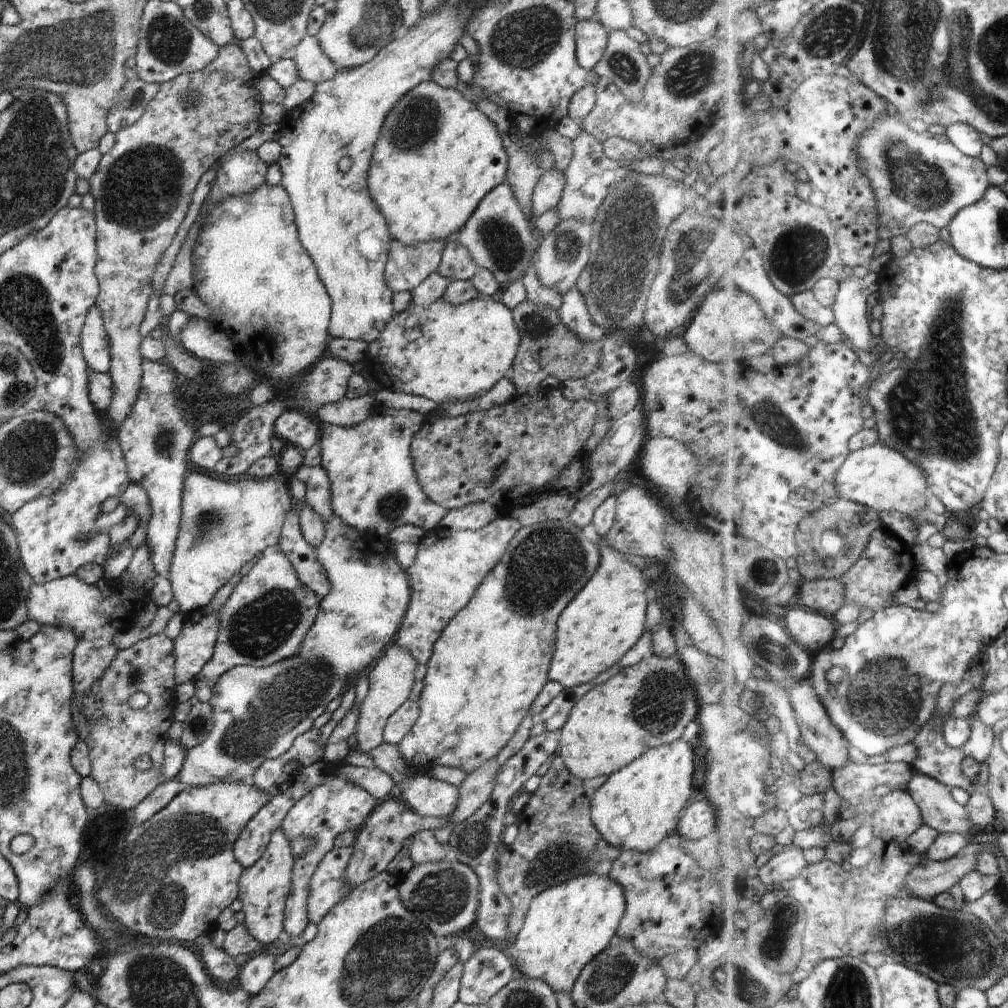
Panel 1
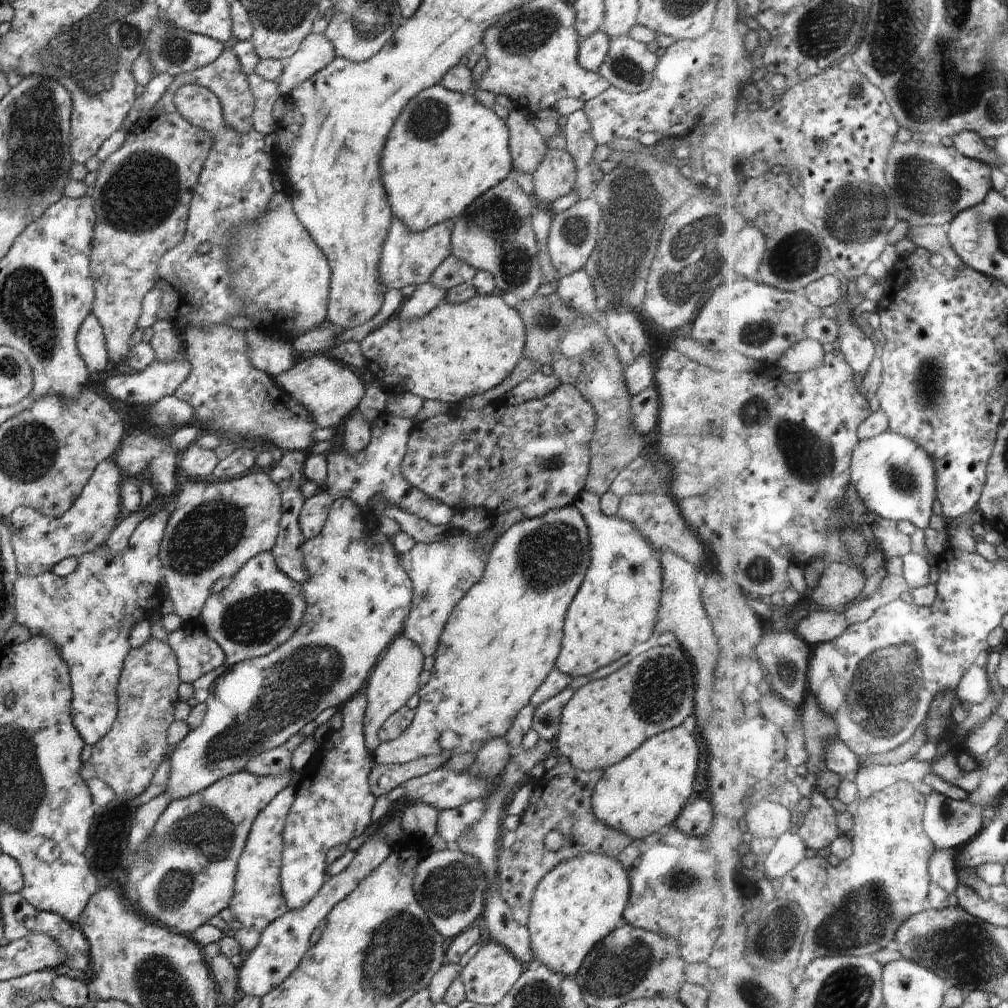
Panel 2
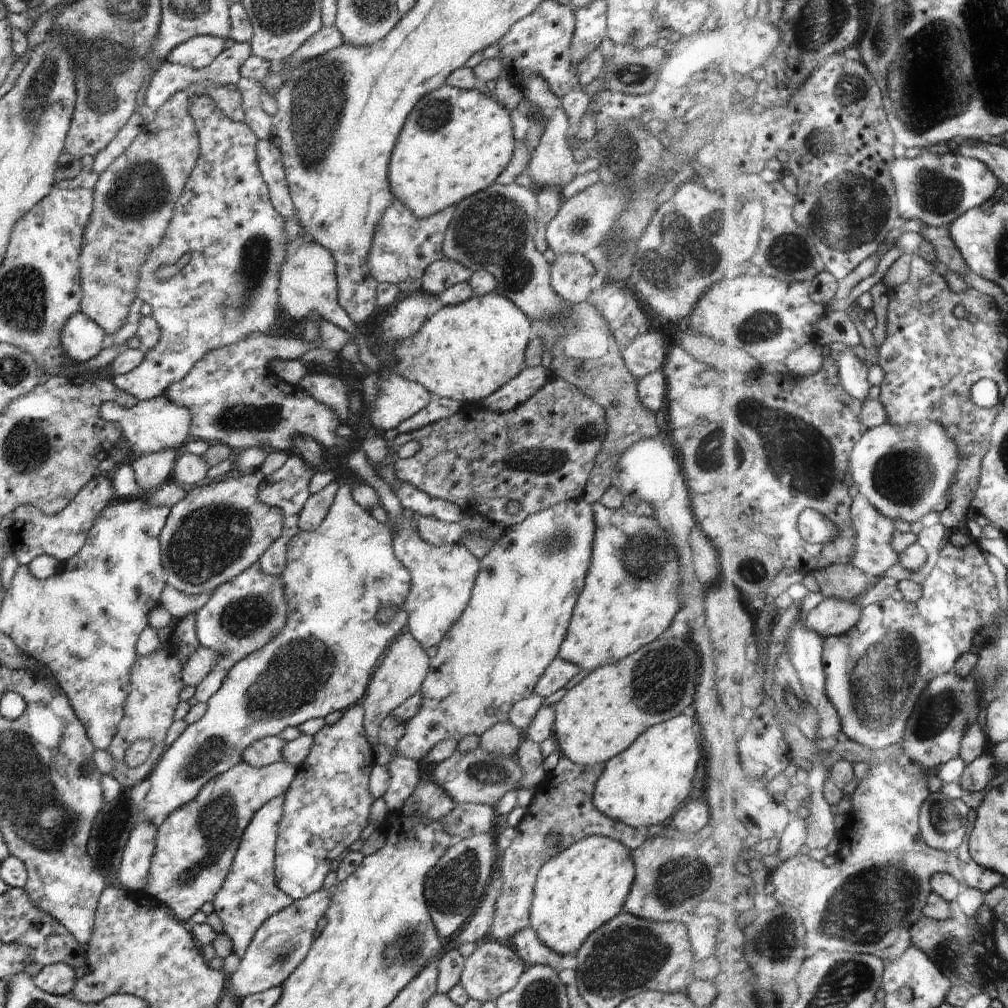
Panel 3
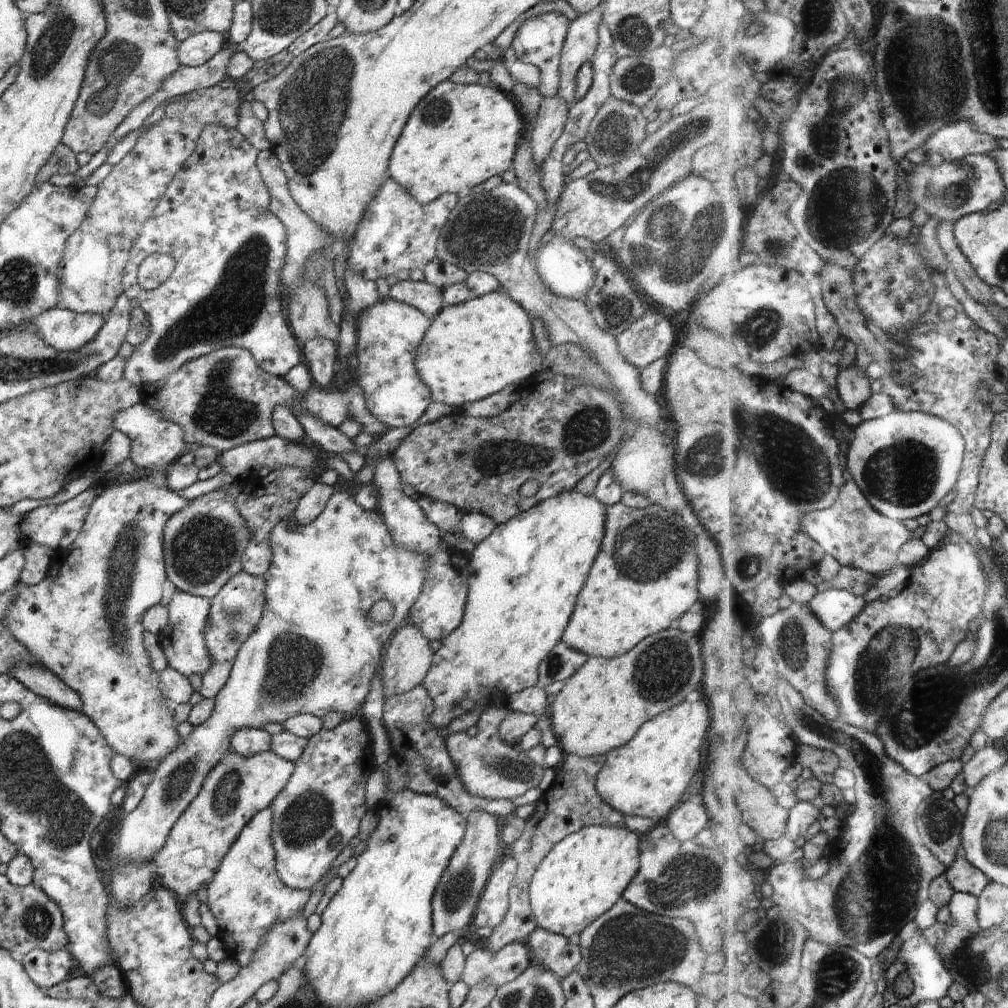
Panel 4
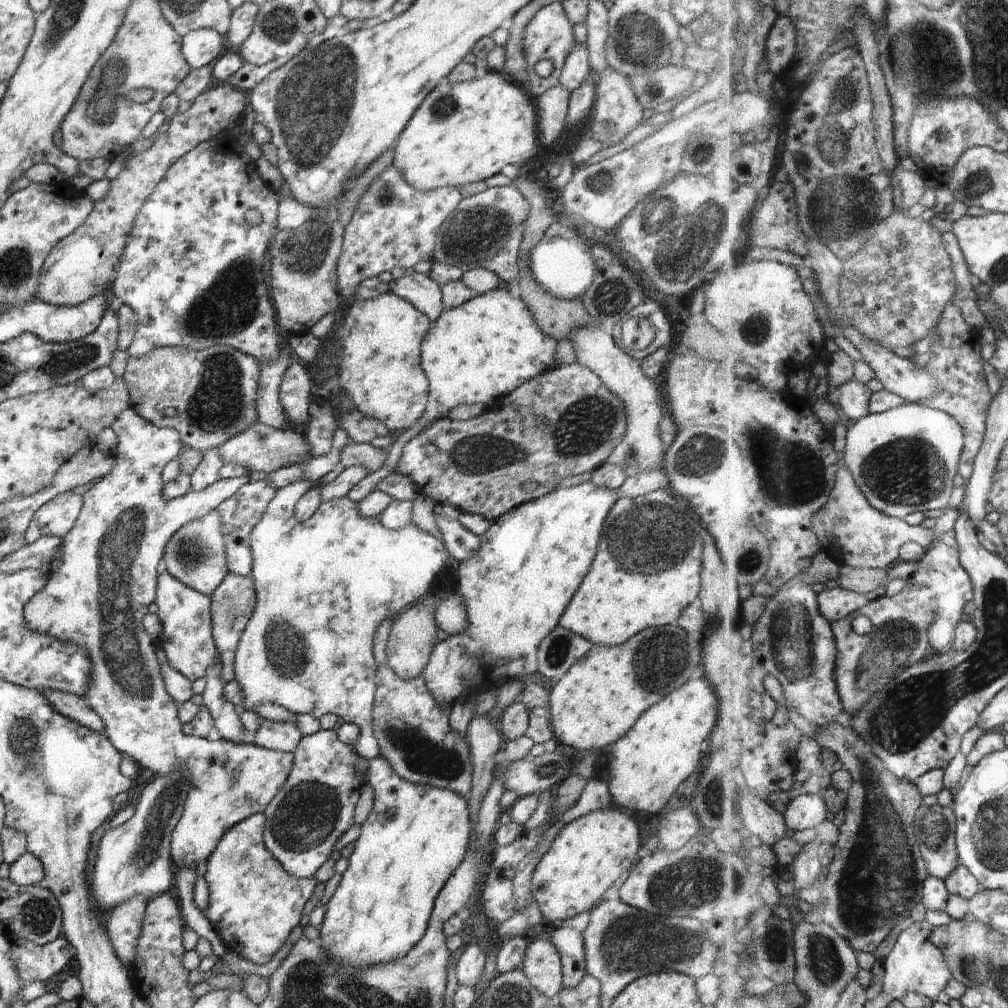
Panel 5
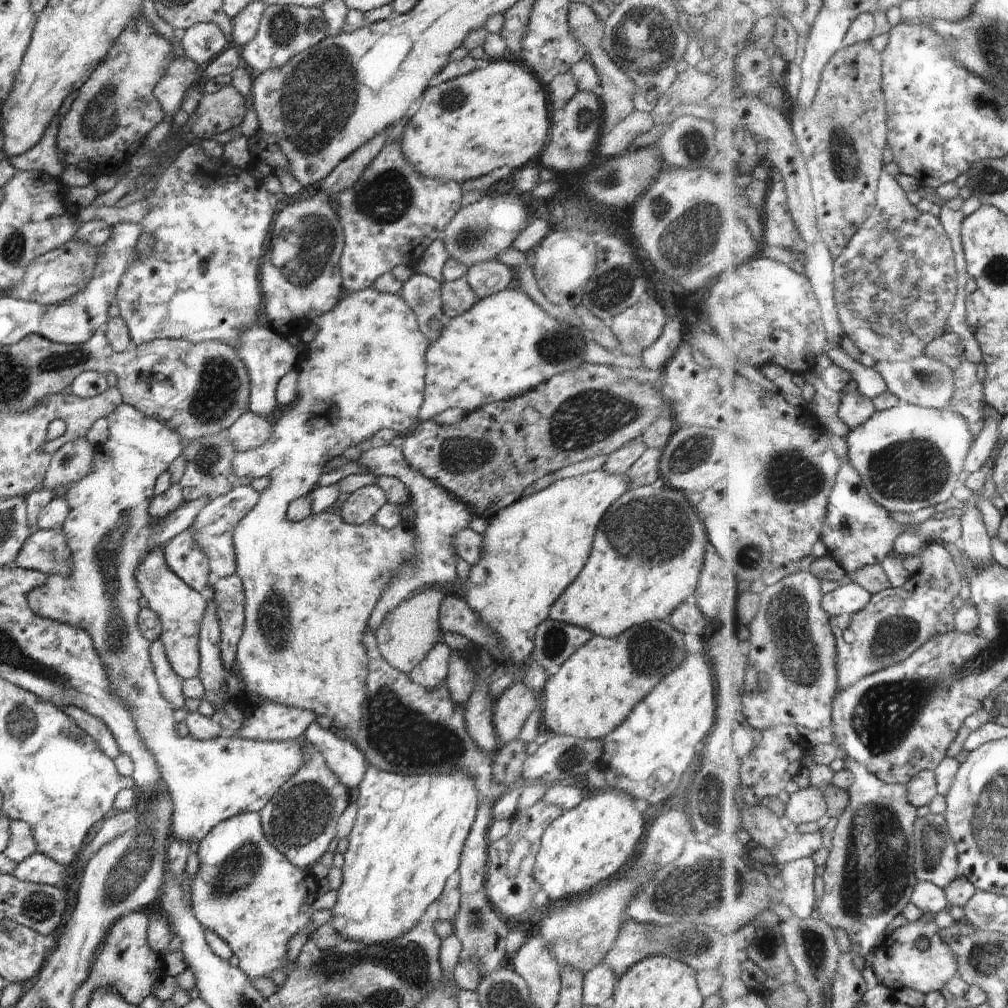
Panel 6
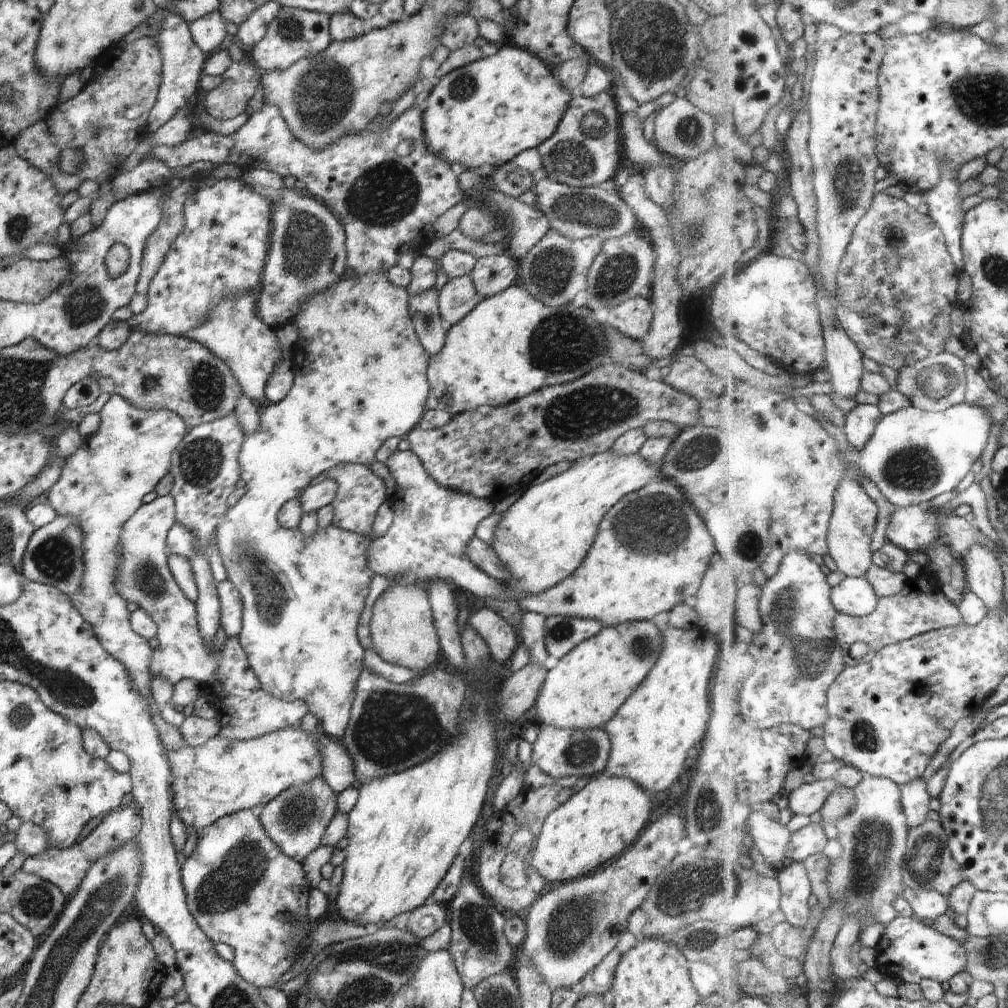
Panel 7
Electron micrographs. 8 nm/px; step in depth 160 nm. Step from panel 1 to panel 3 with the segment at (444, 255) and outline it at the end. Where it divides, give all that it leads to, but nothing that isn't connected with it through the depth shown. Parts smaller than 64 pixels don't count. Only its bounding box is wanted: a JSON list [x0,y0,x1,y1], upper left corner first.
[421,257,472,296]

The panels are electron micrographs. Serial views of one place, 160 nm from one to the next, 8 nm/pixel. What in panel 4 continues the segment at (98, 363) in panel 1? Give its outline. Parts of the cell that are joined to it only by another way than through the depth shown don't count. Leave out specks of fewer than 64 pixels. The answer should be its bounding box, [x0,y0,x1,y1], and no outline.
[30,308,105,352]

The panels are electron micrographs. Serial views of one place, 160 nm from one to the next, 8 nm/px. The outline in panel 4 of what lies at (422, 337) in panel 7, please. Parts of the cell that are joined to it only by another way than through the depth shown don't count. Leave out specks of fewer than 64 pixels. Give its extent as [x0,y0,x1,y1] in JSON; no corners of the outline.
[389,280,445,317]

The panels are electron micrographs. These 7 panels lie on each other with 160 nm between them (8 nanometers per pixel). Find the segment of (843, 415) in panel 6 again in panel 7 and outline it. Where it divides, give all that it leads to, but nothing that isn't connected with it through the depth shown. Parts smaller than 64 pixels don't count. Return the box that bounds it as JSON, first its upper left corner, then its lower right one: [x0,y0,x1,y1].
[845,404,884,453]

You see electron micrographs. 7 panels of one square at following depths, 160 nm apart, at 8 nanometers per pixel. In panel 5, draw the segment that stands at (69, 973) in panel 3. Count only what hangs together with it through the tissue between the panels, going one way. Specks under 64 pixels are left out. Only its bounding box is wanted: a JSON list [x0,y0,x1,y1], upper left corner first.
[10,936,74,984]

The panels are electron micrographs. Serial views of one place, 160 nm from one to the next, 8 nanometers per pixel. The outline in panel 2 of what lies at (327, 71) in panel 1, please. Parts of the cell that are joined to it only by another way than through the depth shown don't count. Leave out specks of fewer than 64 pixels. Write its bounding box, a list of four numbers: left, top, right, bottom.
[276,33,336,96]

